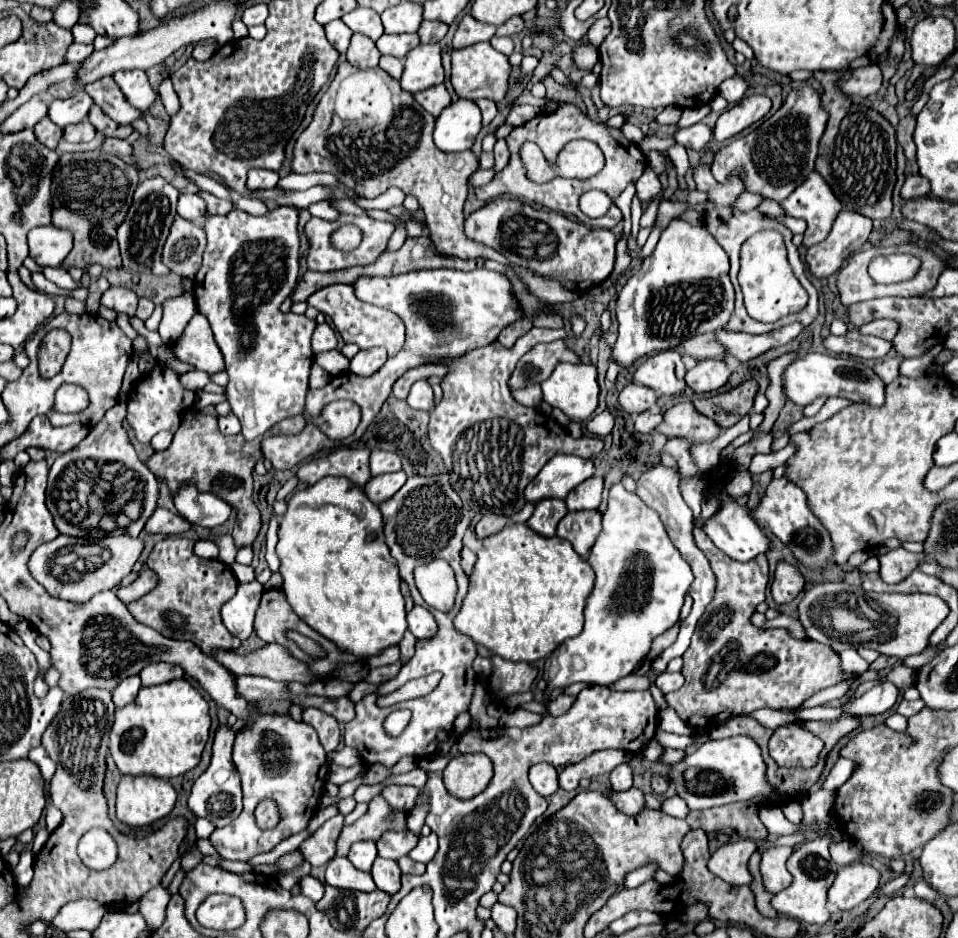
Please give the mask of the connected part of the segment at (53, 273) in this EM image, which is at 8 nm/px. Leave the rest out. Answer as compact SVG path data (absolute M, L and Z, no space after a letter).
M59 266L59 268L45 268L43 274L45 274L47 280L51 280L53 284L57 284L59 288L65 288L65 290L81 288L81 280L75 282L75 280L69 276L69 272L67 272L65 268L61 268L61 266Z

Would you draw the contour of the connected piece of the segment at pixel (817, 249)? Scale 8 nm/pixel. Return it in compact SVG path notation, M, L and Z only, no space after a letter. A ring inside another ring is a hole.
M843 208L833 222L829 236L807 250L807 264L813 276L835 274L849 254L861 250L871 232L871 218Z

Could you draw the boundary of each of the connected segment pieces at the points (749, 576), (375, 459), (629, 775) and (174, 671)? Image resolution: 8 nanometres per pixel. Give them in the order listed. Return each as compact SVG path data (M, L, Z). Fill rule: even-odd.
M693 530L693 536L711 564L717 586L711 604L697 624L691 646L683 654L681 674L685 676L685 684L665 696L683 722L711 728L731 716L749 714L757 708L801 706L815 692L851 678L851 674L841 668L839 654L825 648L825 644L807 638L797 640L787 628L763 632L749 622L755 606L765 600L769 580L767 556L739 564L737 560L729 560L703 530Z
M371 450L371 476L401 470L401 458L387 450Z
M619 764L613 772L611 772L611 788L621 792L621 790L629 790L633 786L633 770L629 764Z
M159 662L159 664L145 666L139 676L141 676L143 686L157 686L157 684L165 684L169 680L181 678L181 676L185 676L185 672L179 666L175 666L175 664Z

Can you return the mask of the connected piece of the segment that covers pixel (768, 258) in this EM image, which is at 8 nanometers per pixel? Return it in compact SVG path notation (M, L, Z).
M761 230L743 242L739 284L743 292L749 292L743 294L747 314L759 322L775 322L787 316L789 312L799 312L807 300L805 288L801 288L801 284L789 266L783 236L775 230Z

